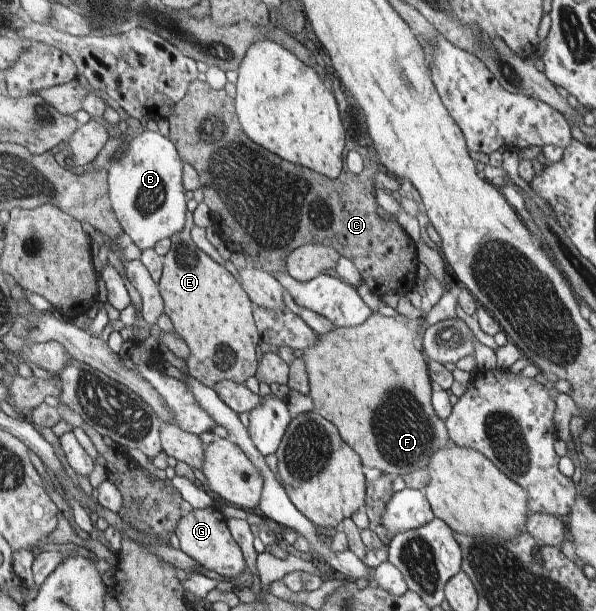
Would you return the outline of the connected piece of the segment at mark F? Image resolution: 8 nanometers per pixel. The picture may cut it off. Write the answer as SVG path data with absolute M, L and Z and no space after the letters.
M375 313L365 323L337 327L319 336L319 340L301 356L308 370L313 410L338 428L342 439L362 456L363 466L404 476L413 470L425 469L436 451L453 444L445 421L432 408L428 364L415 346L417 331L409 328L405 315L386 317Z

